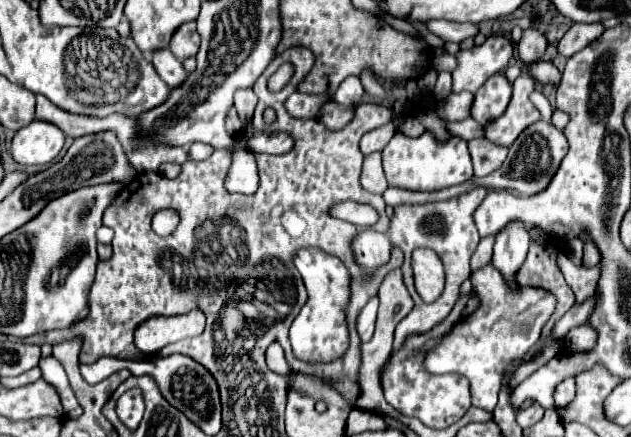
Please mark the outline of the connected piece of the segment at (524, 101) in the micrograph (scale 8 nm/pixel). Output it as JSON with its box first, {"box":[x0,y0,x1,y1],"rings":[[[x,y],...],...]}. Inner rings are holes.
{"box":[487,73,541,147],"rings":[[[521,73],[517,81],[513,83],[513,97],[511,97],[507,111],[499,119],[487,125],[489,141],[509,147],[523,129],[527,129],[531,123],[541,119],[537,107],[529,101],[529,93],[533,91],[535,91],[533,77],[527,73]]]}

